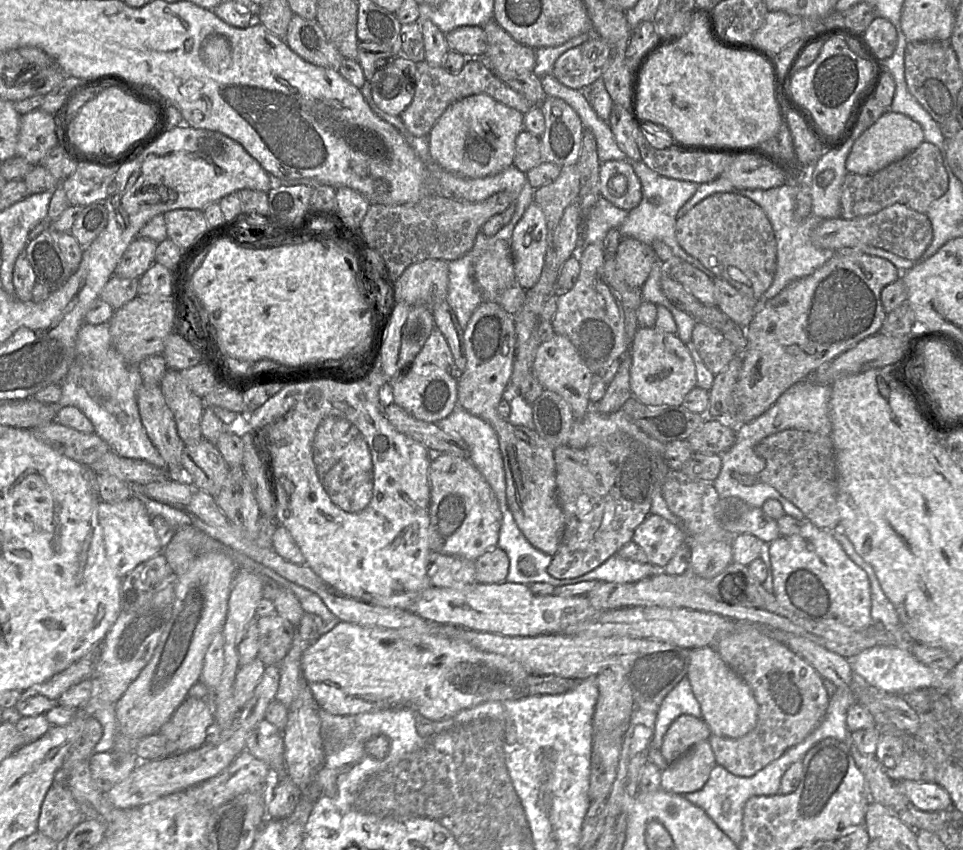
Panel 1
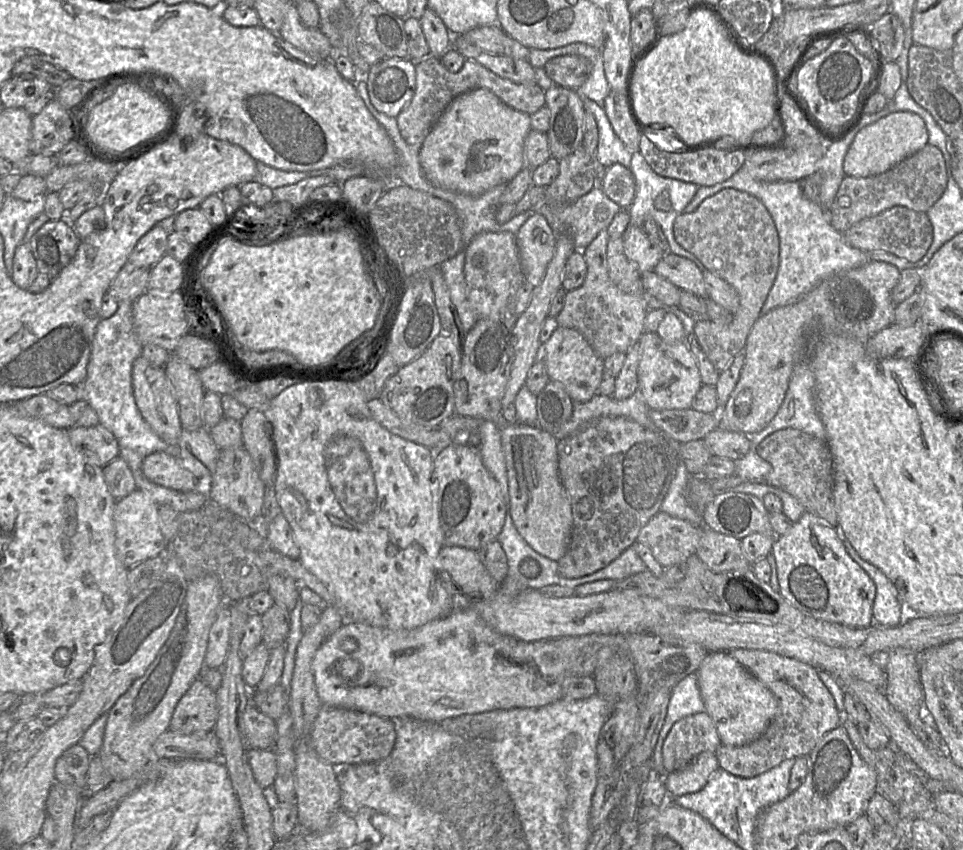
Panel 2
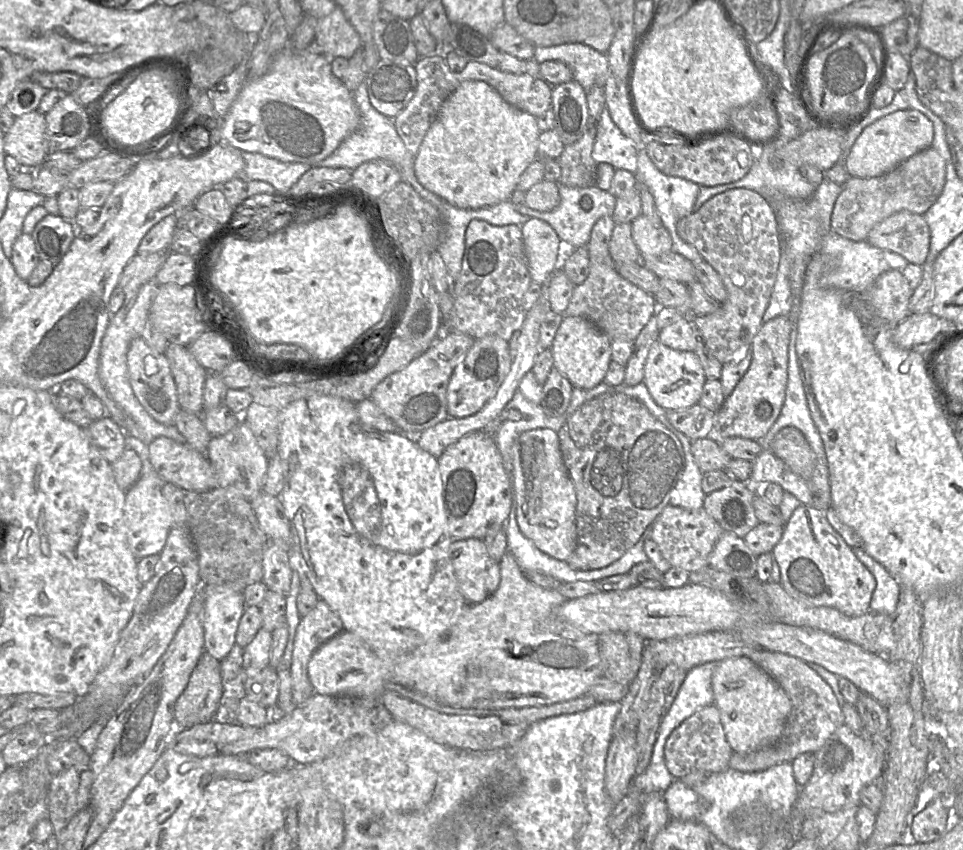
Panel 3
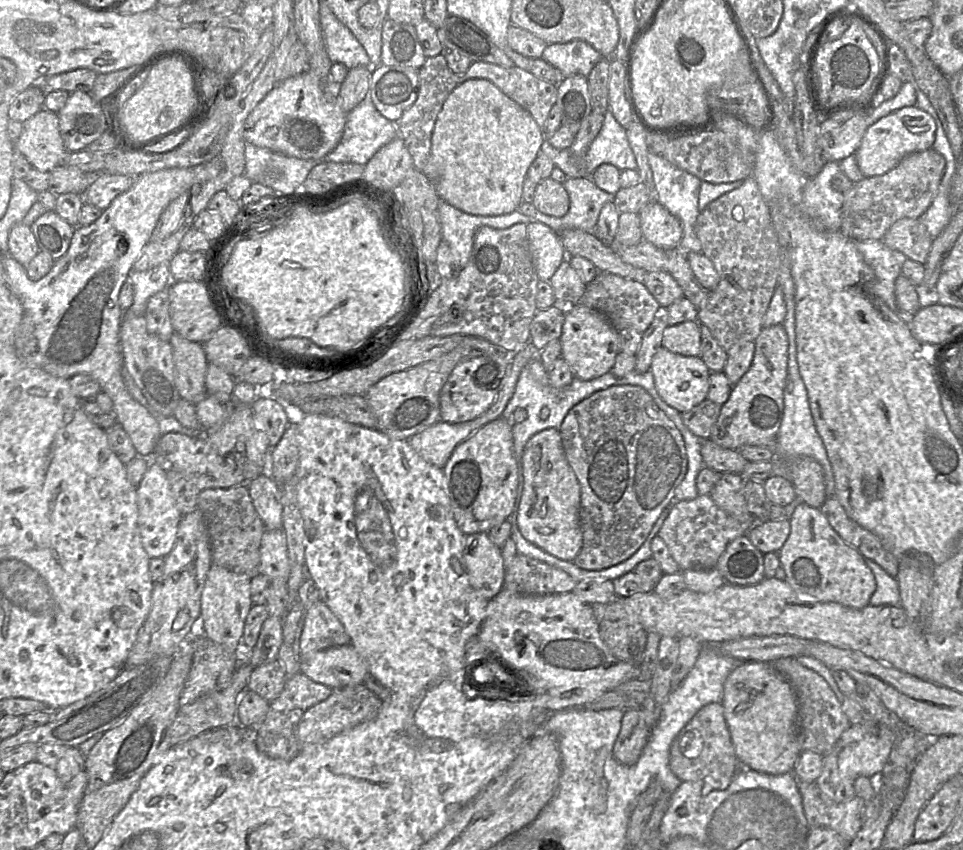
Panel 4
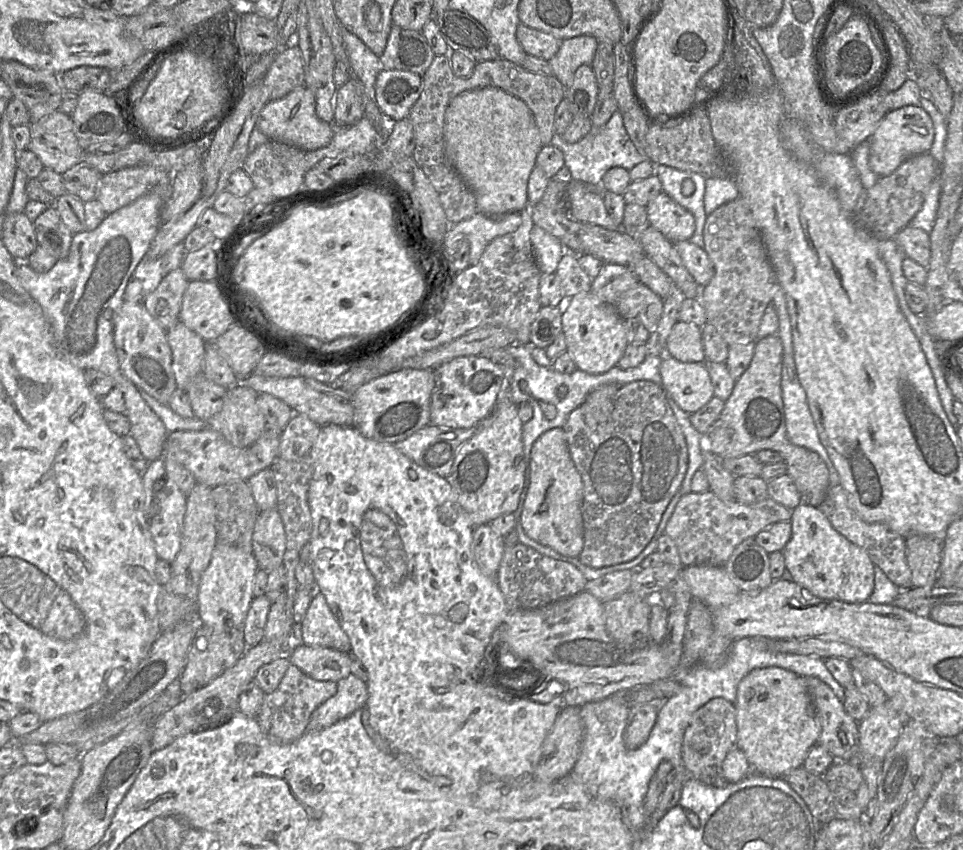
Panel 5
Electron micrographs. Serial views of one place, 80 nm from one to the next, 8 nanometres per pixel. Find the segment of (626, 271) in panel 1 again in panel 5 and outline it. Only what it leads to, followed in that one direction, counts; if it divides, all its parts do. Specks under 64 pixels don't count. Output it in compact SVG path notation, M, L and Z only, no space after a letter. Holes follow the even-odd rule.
M663 191L647 208L648 223L672 243L689 240L695 231L695 218Z

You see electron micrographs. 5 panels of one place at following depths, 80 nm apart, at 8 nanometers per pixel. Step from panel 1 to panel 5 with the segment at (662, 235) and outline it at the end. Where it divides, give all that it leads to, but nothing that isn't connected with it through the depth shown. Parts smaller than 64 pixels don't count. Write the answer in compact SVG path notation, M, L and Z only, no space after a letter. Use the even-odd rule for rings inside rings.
M661 164L655 165L655 173L662 183L662 191L695 218L695 231L689 239L704 248L703 230L707 219L704 207L706 177L695 172L685 172Z

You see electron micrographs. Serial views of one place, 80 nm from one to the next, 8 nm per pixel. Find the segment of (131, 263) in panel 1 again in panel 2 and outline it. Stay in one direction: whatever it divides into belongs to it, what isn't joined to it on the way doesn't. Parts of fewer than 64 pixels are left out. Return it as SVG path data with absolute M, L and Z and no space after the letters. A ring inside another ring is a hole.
M154 226L139 239L127 263L139 268L152 268L166 254L168 235L162 227Z

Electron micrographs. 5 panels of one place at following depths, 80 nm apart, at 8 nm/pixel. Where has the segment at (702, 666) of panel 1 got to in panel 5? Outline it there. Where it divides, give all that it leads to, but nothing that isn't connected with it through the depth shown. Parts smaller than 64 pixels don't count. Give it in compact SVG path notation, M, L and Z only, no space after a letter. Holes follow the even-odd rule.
M776 666L753 669L739 682L734 706L737 723L736 746L745 754L754 773L767 777L783 777L801 767L810 749L818 742L821 725L804 678L794 672Z

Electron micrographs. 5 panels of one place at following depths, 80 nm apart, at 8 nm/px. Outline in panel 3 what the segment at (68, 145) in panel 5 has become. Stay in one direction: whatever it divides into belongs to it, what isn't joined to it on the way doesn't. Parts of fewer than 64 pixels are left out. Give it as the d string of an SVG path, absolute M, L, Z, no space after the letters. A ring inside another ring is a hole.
M33 111L15 117L14 124L4 136L6 155L13 156L26 170L36 170L43 165L48 152L45 115Z

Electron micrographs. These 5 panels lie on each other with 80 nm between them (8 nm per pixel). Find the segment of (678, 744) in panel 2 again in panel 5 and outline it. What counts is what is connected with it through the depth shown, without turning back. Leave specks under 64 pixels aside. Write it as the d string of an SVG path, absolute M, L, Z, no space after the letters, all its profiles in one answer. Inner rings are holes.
M714 698L696 710L686 727L682 740L682 761L689 777L708 786L723 787L726 782L722 773L722 763L737 744L736 709L724 698Z

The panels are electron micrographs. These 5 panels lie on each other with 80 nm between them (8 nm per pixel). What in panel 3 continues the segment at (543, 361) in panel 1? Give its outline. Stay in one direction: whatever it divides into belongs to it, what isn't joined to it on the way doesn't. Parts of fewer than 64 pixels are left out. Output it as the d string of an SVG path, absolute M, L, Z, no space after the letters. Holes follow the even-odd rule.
M564 316L550 347L553 368L557 369L573 388L589 390L603 382L609 369L612 340L582 317Z

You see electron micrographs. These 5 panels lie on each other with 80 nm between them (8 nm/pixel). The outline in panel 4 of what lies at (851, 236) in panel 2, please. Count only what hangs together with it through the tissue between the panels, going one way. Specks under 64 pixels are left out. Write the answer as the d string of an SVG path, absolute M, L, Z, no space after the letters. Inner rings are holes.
M902 218L887 230L881 240L890 249L924 264L933 239L918 218Z

